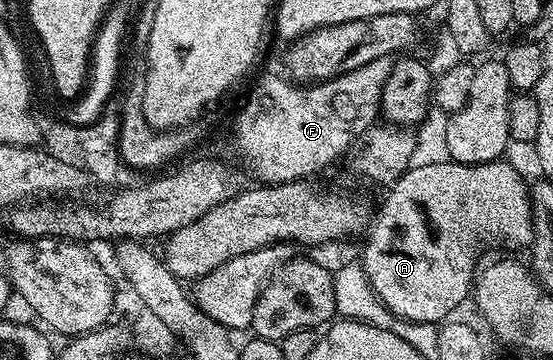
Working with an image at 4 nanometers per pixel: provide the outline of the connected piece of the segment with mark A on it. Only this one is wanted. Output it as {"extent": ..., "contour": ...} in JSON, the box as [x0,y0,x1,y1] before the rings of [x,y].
{"extent":[359,159,533,323],"contour":[[[442,159],[434,165],[417,165],[406,169],[405,173],[388,186],[385,202],[377,209],[377,214],[373,217],[373,226],[369,229],[369,234],[365,237],[365,254],[359,257],[359,264],[365,268],[365,274],[371,287],[373,294],[386,305],[389,310],[396,315],[402,317],[404,321],[418,321],[419,323],[441,323],[450,316],[452,309],[457,309],[464,303],[465,297],[470,296],[471,290],[475,284],[475,274],[479,269],[479,260],[477,256],[481,253],[484,245],[502,245],[505,251],[513,251],[509,249],[521,249],[530,244],[533,239],[533,203],[531,200],[531,189],[521,178],[521,173],[513,165],[508,165],[508,160],[498,159],[496,161],[488,161],[487,163],[479,163],[478,165],[460,165],[458,161]]]}

